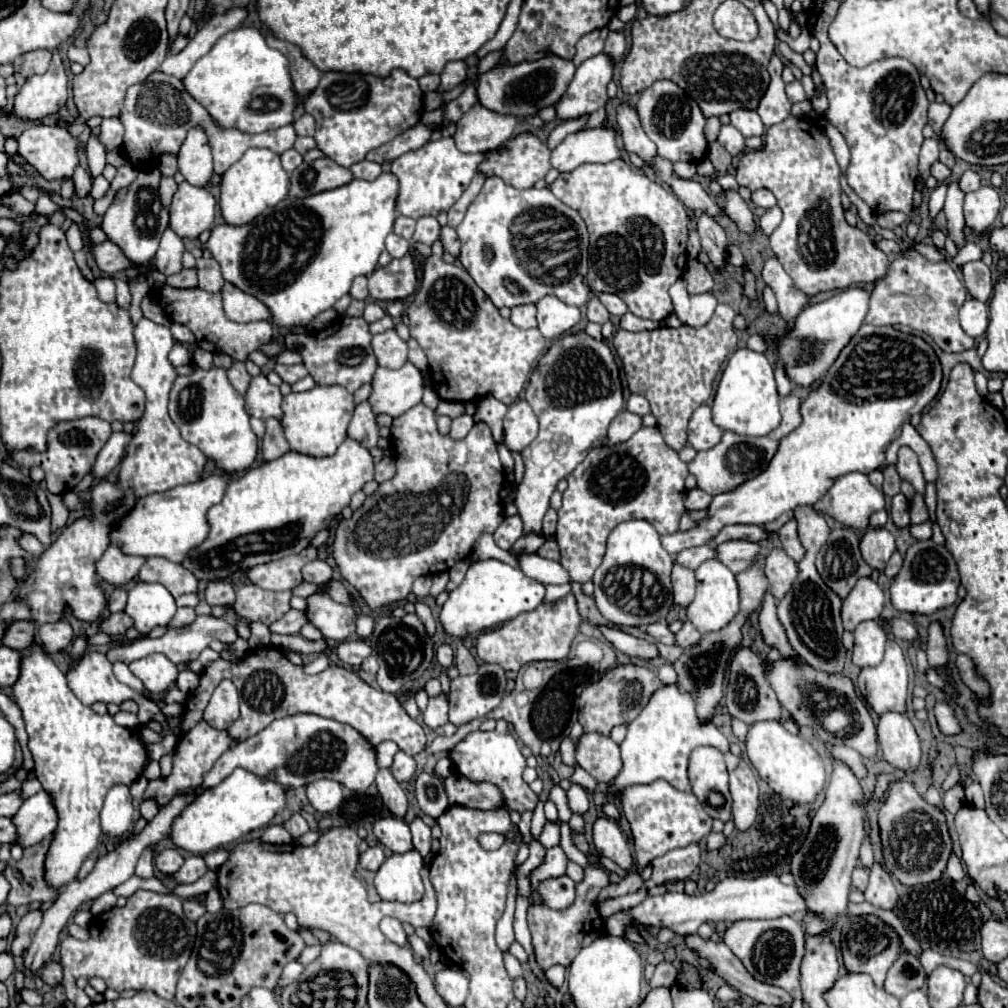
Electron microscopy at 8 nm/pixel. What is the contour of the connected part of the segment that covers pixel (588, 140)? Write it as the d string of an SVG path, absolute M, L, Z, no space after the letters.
M609 126L595 130L581 130L569 134L551 154L551 166L559 172L571 172L585 162L611 162L621 158L615 144L615 130Z

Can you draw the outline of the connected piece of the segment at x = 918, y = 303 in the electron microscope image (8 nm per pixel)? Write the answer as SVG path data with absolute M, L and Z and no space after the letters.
M907 250L905 256L897 256L891 262L887 276L879 280L879 284L875 284L875 288L871 290L865 322L873 326L905 324L929 334L945 352L963 352L975 346L975 340L963 332L957 318L957 312L963 306L965 298L967 288L947 260L929 262L919 252Z

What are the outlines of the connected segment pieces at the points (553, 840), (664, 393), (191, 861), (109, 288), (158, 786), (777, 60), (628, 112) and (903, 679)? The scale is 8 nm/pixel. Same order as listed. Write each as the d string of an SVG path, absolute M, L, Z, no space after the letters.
M555 822L545 824L545 826L543 826L543 832L539 834L537 840L541 842L543 848L559 846L559 842L561 842L561 830L559 830L559 824L555 824Z
M719 304L713 318L699 330L691 330L689 326L681 326L677 330L661 326L651 332L617 330L613 338L617 356L623 362L629 390L649 400L657 428L661 430L667 446L673 450L681 450L687 444L687 424L693 410L711 396L713 380L721 364L737 346L733 318L733 308Z
M187 856L183 866L171 876L177 884L191 884L195 880L199 880L203 874L207 872L207 866L203 862L201 856Z
M109 276L95 278L93 284L97 288L99 300L103 300L103 302L115 302L115 282L113 282L113 278L109 278Z
M201 720L193 730L179 736L179 742L177 742L177 748L175 748L175 754L173 754L173 772L167 778L151 780L143 798L155 798L159 802L159 806L163 806L175 794L195 790L201 784L203 774L207 774L213 768L217 758L225 750L229 750L229 746L231 746L231 738L229 738L229 734L225 730L217 730L217 728L209 726L205 720Z
M773 54L771 62L769 62L769 74L771 74L771 84L765 92L765 96L761 98L761 104L757 108L757 114L761 116L763 124L769 128L773 124L779 124L781 120L785 120L791 112L791 102L785 96L785 84L781 80L781 70L783 70L783 60L781 56Z
M627 102L617 106L617 126L623 136L627 152L635 152L645 162L649 162L657 154L655 144L647 138L647 134L643 132L643 128L639 124L637 110L633 106L629 106Z
M887 640L883 662L879 666L861 670L857 680L859 694L867 698L875 714L883 714L883 710L905 712L907 684L909 684L907 662L901 646L895 640Z

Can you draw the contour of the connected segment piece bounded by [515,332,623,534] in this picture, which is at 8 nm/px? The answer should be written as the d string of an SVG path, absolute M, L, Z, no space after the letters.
M585 332L565 334L557 338L549 352L539 360L525 398L539 418L539 436L521 456L525 462L525 478L517 486L515 506L523 520L525 534L543 534L541 522L549 508L549 498L561 478L567 478L587 452L603 446L607 426L623 408L619 370L605 342L591 338Z

